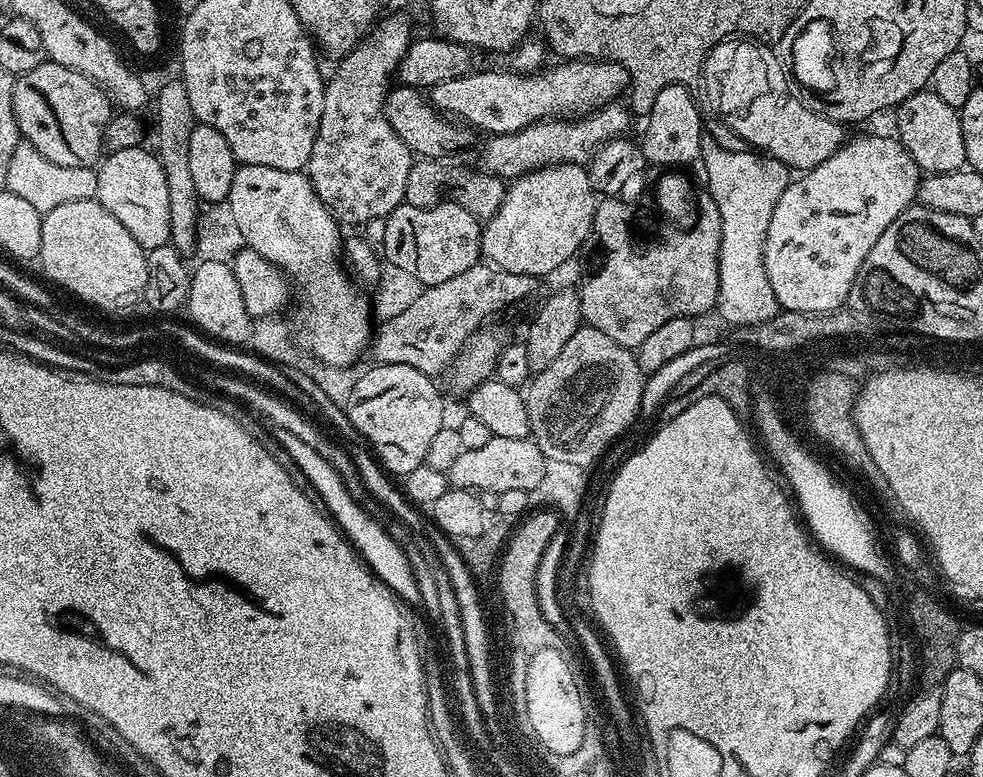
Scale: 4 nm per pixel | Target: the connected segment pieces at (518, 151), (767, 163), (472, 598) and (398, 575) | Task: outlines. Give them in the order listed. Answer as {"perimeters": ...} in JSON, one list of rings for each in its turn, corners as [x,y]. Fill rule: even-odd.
{"perimeters":[[[[613,102],[579,118],[553,118],[540,120],[536,124],[526,126],[517,132],[489,135],[480,152],[483,171],[491,172],[501,178],[524,176],[539,168],[548,168],[551,164],[583,164],[587,165],[596,149],[608,140],[625,135],[631,126],[634,116],[623,103]]],[[[708,134],[701,135],[700,145],[702,146],[702,162],[706,166],[706,191],[712,195],[714,202],[718,202],[718,214],[722,214],[722,246],[720,247],[720,277],[718,278],[718,298],[716,299],[715,311],[728,324],[744,324],[753,326],[774,318],[777,312],[781,311],[778,298],[774,298],[774,290],[770,287],[770,278],[766,278],[766,266],[764,265],[764,243],[766,242],[766,230],[770,228],[770,214],[774,214],[774,206],[778,206],[778,198],[788,189],[790,183],[790,170],[780,160],[773,160],[755,150],[743,150],[739,152],[736,148],[727,148],[719,144],[714,137]]],[[[436,527],[436,534],[432,534],[432,538],[448,564],[449,580],[454,586],[454,594],[458,598],[460,617],[464,627],[465,650],[468,651],[469,673],[472,675],[473,689],[476,692],[477,705],[480,707],[484,727],[489,735],[492,732],[492,715],[498,710],[498,704],[496,704],[496,684],[492,681],[492,652],[488,649],[488,624],[484,621],[486,618],[485,607],[476,580],[470,574],[470,570],[466,570],[466,562],[462,562],[451,537],[446,536],[440,528]]],[[[276,428],[274,434],[276,435],[275,447],[285,451],[305,474],[311,486],[318,490],[318,495],[327,508],[327,515],[344,533],[348,543],[356,549],[360,559],[372,569],[372,575],[378,577],[380,583],[386,585],[409,609],[419,609],[422,596],[419,594],[418,582],[414,578],[414,570],[406,554],[384,529],[383,523],[377,517],[364,512],[364,509],[348,493],[348,487],[344,485],[338,470],[334,470],[334,466],[330,466],[330,462],[326,462],[326,458],[322,458],[318,450],[306,446],[306,442],[302,442],[302,438],[297,438],[295,434],[290,434],[290,430]]]]}

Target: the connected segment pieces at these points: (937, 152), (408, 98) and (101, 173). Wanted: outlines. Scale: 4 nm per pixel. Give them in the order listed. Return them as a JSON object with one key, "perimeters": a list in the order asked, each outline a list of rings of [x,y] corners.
{"perimeters":[[[[931,90],[915,92],[914,95],[906,98],[898,105],[894,115],[896,115],[897,132],[895,135],[903,144],[904,149],[914,158],[916,167],[920,169],[921,173],[958,172],[965,167],[966,146],[962,143],[962,122],[959,111],[946,106],[946,102],[942,102],[942,98],[938,98],[938,94],[934,94]]],[[[396,86],[385,98],[384,116],[402,142],[420,158],[452,158],[455,152],[466,151],[475,142],[477,133],[469,125],[439,112],[420,96],[423,95],[414,87]]],[[[137,146],[108,152],[95,169],[95,174],[95,199],[103,208],[110,210],[126,230],[130,230],[130,238],[134,238],[138,246],[147,250],[171,241],[170,190],[166,190],[166,174],[155,151],[148,149],[147,152],[144,146]]]]}

